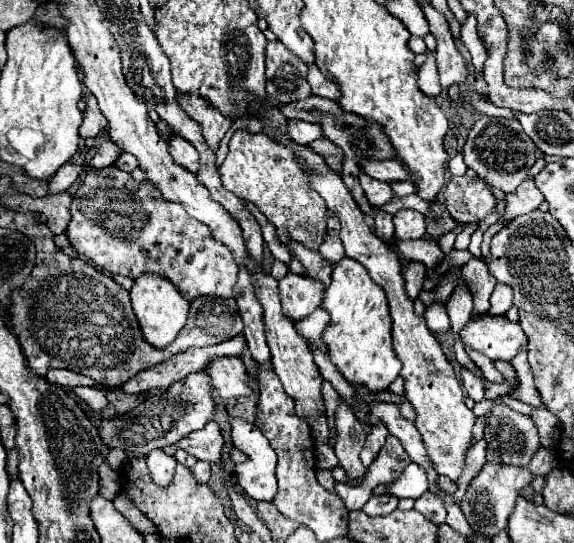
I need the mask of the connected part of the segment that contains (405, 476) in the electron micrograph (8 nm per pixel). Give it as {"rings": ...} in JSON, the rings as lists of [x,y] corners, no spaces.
{"rings":[[[410,463],[398,479],[394,479],[392,483],[388,483],[388,489],[386,493],[396,497],[396,499],[416,499],[420,497],[424,491],[428,491],[428,479],[426,479],[426,473],[420,465],[416,463]]]}

